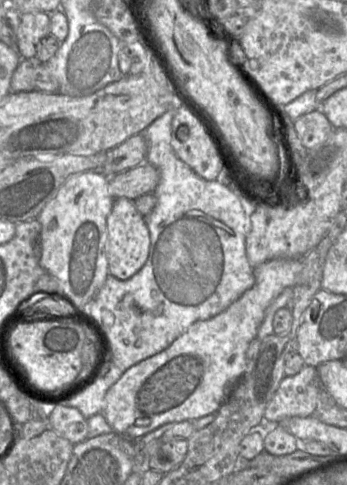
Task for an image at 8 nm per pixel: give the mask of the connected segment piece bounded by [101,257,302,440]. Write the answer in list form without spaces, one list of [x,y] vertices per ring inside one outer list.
[[[302,257],[296,258],[275,258],[268,260],[254,268],[253,273],[255,277],[255,283],[251,289],[246,291],[239,299],[231,304],[225,311],[216,315],[209,320],[198,321],[192,324],[180,337],[178,337],[167,349],[164,351],[146,359],[138,364],[129,368],[121,378],[107,391],[104,399],[104,409],[101,414],[105,417],[106,421],[112,428],[113,432],[119,436],[138,440],[145,436],[149,432],[156,430],[157,428],[175,422],[193,421],[212,413],[217,413],[222,404],[227,400],[233,387],[243,375],[246,370],[246,351],[256,337],[258,329],[265,317],[266,309],[268,306],[280,295],[280,293],[287,287],[293,287],[300,272],[302,270]]]

